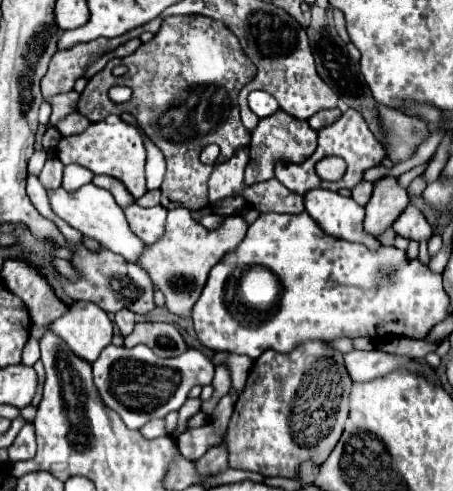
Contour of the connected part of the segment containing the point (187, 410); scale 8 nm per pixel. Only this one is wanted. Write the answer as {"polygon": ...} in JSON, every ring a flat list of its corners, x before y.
{"polygon":[[187,399,185,401,185,405,179,409,179,423,177,423,177,431,173,433,173,439,177,439,185,431,185,421,189,417,193,417,199,409,201,409,201,399]]}

